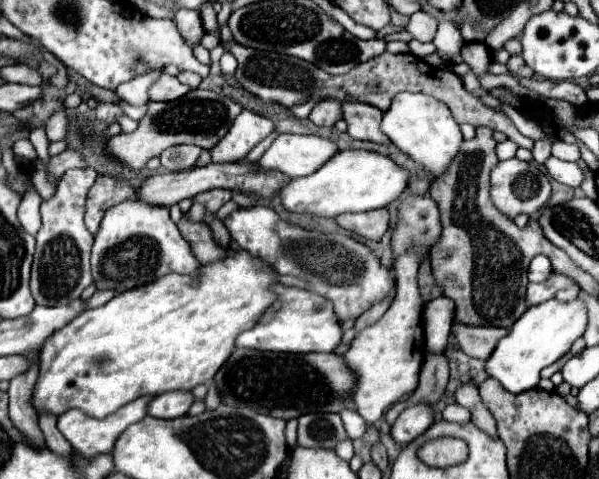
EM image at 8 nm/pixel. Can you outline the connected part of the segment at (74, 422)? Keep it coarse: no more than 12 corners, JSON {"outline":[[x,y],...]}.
{"outline":[[141,396],[107,418],[73,408],[59,416],[61,434],[87,458],[111,452],[127,426],[147,416]]}

